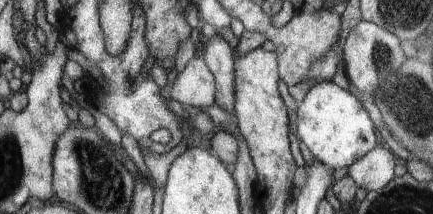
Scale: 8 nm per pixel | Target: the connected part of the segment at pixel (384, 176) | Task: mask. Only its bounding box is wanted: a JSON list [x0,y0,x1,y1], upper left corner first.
[346,142,397,190]

